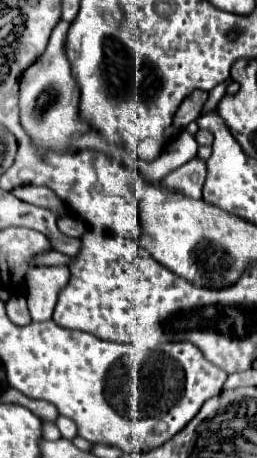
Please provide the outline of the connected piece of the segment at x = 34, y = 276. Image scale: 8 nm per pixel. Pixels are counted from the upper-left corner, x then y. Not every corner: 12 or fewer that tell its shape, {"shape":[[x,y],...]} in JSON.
{"shape":[[36,266],[28,274],[32,322],[52,318],[68,266]]}

